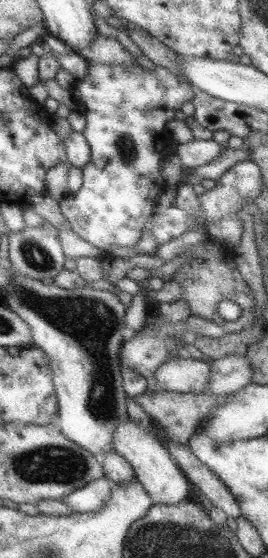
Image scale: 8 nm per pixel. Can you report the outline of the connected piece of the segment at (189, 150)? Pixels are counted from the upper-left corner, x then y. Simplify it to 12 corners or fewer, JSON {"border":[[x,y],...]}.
{"border":[[214,139],[178,143],[173,152],[191,169],[210,163],[226,146]]}

